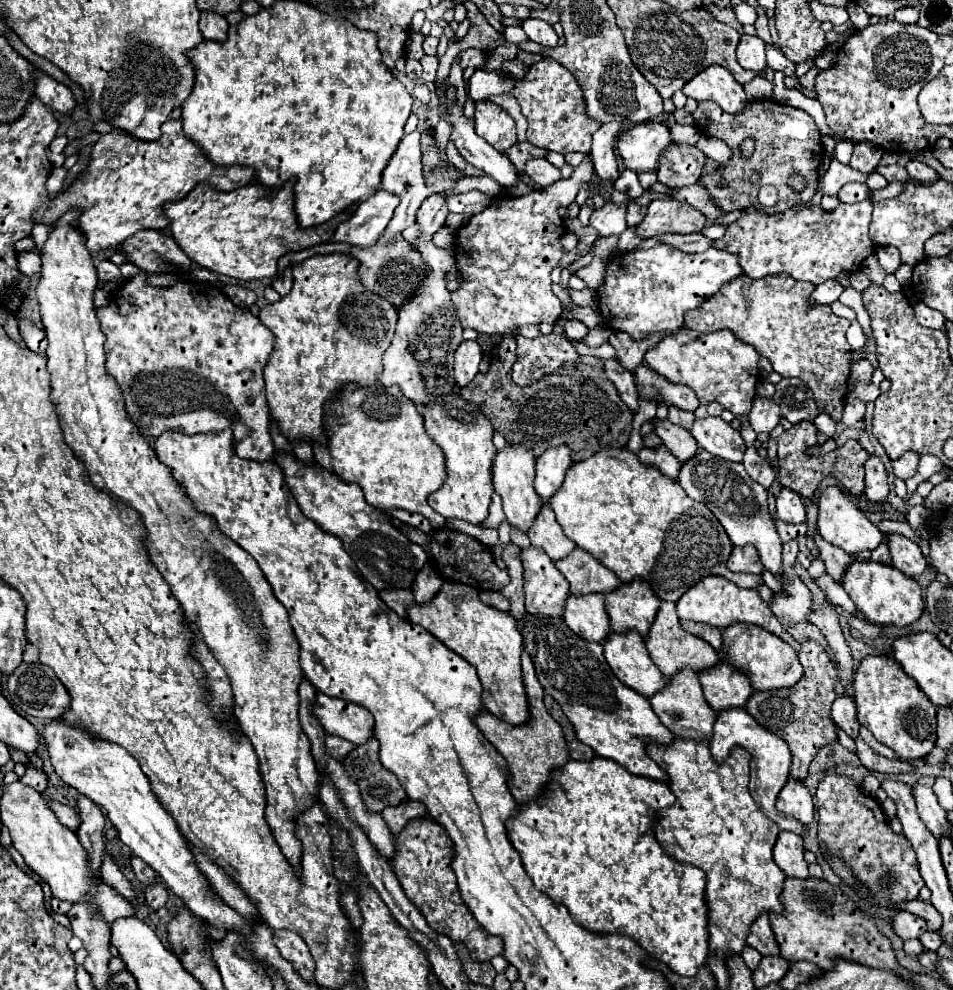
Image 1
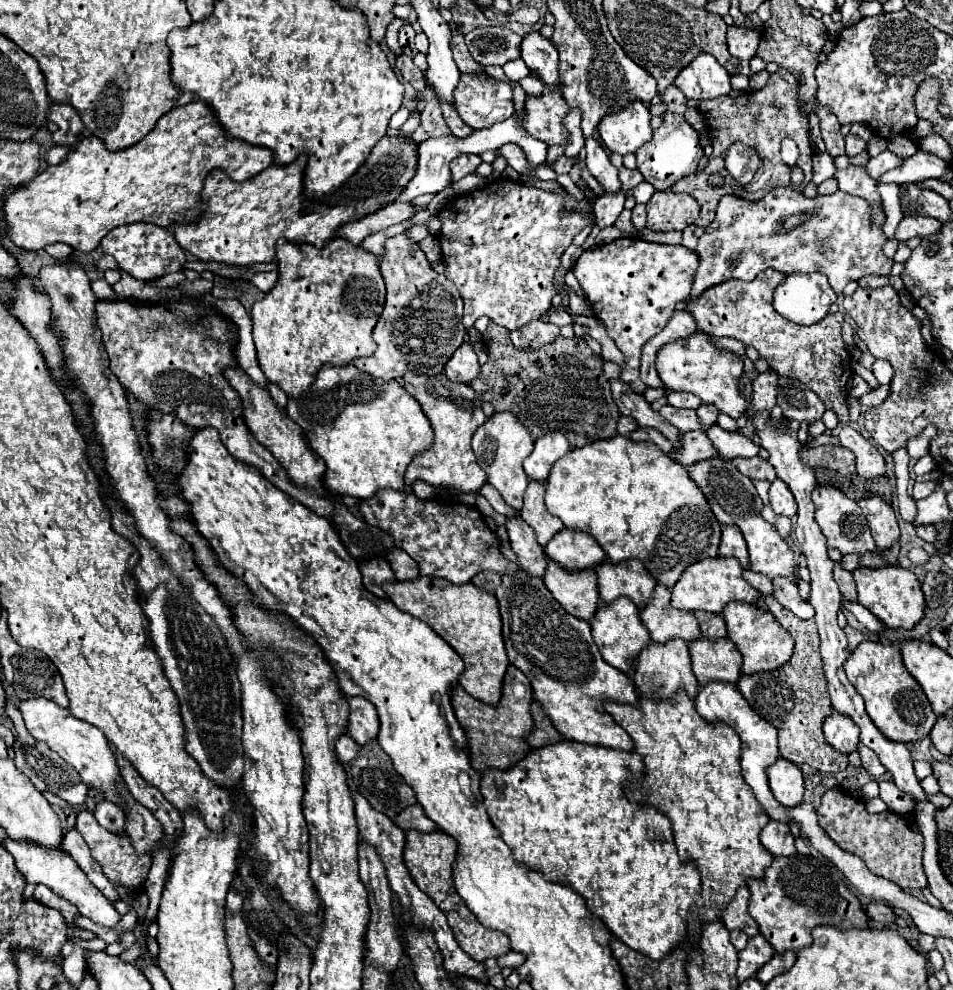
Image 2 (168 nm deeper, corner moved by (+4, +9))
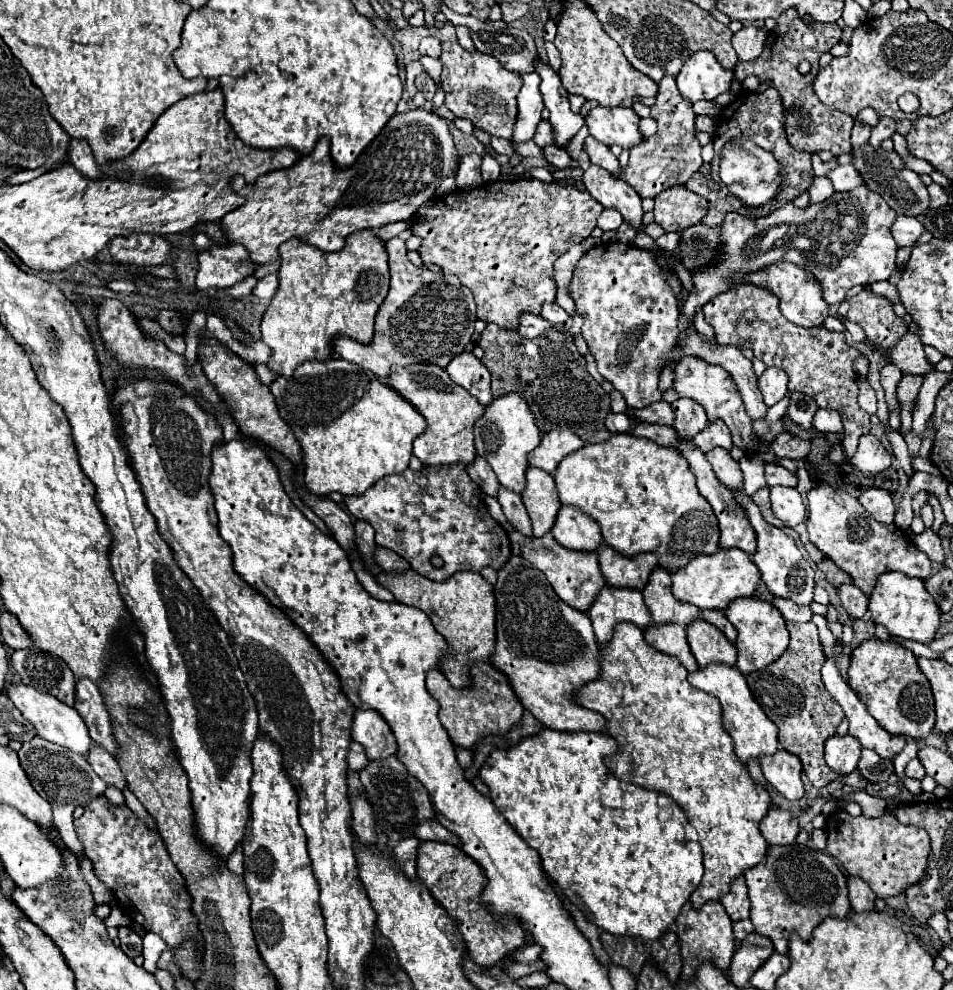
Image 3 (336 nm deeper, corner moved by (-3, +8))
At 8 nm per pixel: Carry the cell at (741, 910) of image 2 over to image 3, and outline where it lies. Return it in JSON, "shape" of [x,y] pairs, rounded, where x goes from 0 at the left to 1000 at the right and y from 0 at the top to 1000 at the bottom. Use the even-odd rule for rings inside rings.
{"shape":[[[775,886],[771,894],[767,894],[767,900],[757,906],[757,912],[767,926],[767,930],[778,930],[786,928],[786,904],[784,904],[784,894],[782,886]]]}

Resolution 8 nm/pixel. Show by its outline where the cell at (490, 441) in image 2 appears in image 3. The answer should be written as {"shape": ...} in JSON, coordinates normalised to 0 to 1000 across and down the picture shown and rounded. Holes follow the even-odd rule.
{"shape":[[[528,399],[528,401],[515,405],[515,409],[509,411],[509,419],[498,427],[501,460],[511,464],[511,468],[517,472],[524,488],[538,498],[549,498],[551,476],[555,472],[553,460],[566,447],[568,447],[568,435],[563,433],[553,407],[545,399]]]}

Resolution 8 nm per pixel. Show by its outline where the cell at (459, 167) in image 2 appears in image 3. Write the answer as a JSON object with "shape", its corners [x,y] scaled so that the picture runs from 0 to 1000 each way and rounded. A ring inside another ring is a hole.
{"shape":[[[492,155],[484,161],[482,171],[480,171],[480,181],[477,181],[482,191],[496,191],[507,185],[505,175],[503,175],[505,163],[507,163],[507,159],[501,155]]]}

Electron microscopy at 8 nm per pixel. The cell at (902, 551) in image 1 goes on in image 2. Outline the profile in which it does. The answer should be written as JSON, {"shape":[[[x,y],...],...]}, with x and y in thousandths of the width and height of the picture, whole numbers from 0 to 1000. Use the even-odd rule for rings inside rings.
{"shape":[[[911,501],[911,503],[905,503],[900,511],[905,513],[913,529],[913,535],[921,554],[934,554],[936,547],[944,545],[942,527],[934,509],[930,509],[923,501]]]}

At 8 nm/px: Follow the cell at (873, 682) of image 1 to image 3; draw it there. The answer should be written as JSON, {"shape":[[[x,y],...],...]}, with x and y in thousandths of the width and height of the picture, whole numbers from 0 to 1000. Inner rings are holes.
{"shape":[[[906,647],[893,660],[891,692],[910,712],[920,730],[935,742],[971,746],[981,734],[981,710],[973,684],[964,678],[960,662],[941,647]]]}

